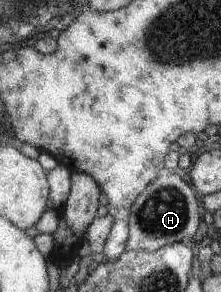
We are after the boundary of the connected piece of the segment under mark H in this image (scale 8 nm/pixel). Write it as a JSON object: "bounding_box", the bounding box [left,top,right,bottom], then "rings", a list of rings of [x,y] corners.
{"bounding_box":[126,171,202,252],"rings":[[[178,171],[159,174],[132,202],[129,208],[128,219],[128,238],[126,239],[126,249],[146,250],[152,252],[164,245],[174,242],[189,240],[201,228],[202,220],[198,217],[198,202],[190,184],[186,183]]]}

